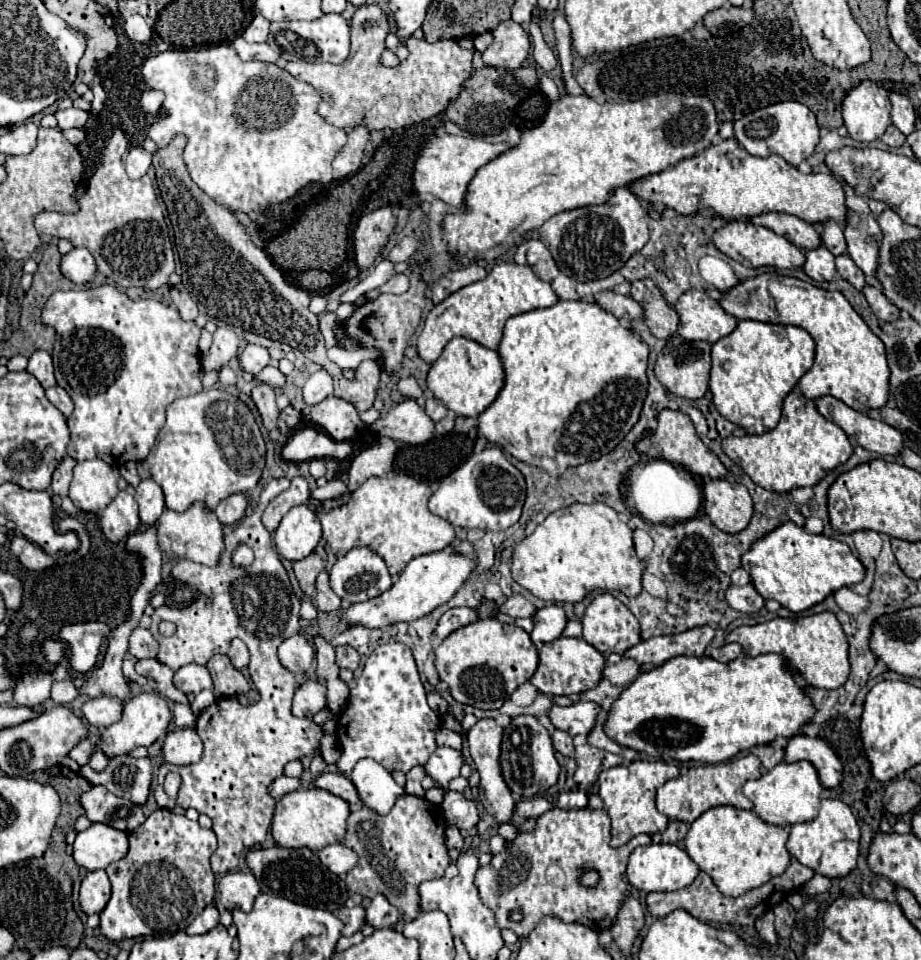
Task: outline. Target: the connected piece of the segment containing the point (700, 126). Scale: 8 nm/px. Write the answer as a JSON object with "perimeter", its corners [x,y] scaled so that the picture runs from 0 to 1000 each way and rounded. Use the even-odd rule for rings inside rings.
{"perimeter":[[[735,96],[698,100],[689,106],[655,106],[648,108],[640,100],[611,98],[594,115],[592,125],[566,140],[566,148],[540,163],[531,171],[518,177],[509,192],[505,206],[505,223],[488,223],[483,227],[483,250],[492,263],[501,265],[501,275],[516,273],[520,269],[540,269],[555,254],[566,250],[572,242],[585,240],[598,225],[633,217],[642,213],[655,213],[672,194],[681,194],[698,183],[707,183],[724,177],[742,165],[772,152],[781,138],[776,110],[768,100],[744,100]]]}

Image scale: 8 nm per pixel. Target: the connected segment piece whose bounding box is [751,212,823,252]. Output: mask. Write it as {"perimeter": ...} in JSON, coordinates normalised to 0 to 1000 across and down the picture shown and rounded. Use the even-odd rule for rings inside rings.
{"perimeter":[[[837,221],[837,223],[826,223],[826,225],[818,227],[815,231],[828,233],[831,238],[837,238],[839,242],[852,246],[857,252],[868,256],[868,260],[872,260],[872,263],[885,260],[885,256],[894,256],[894,248],[891,248],[889,240],[883,233],[878,233],[865,225]]]}

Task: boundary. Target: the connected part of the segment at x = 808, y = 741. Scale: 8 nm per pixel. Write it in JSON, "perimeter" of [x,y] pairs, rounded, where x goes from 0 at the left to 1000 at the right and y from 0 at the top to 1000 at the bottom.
{"perimeter":[[[874,765],[857,769],[857,775],[852,779],[852,794],[868,792],[878,792],[885,798],[894,821],[909,821],[917,813],[911,790],[891,769],[881,769]]]}

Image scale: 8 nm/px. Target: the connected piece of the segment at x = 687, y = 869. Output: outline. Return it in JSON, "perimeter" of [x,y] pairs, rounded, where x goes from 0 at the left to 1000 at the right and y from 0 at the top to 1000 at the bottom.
{"perimeter":[[[705,879],[692,881],[681,900],[683,921],[700,929],[731,929],[748,923],[759,910],[759,902],[748,894],[748,890],[735,879]]]}

